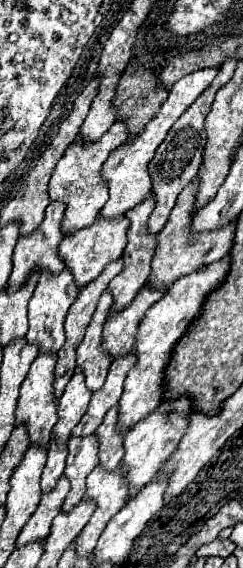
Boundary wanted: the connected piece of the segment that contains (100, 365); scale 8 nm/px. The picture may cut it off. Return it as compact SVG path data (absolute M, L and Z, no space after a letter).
M103 292L103 296L99 298L99 304L97 304L97 310L93 314L93 320L87 326L85 338L79 344L79 348L77 348L77 366L83 370L87 388L91 392L95 392L95 390L99 390L103 386L107 370L109 370L109 364L111 364L111 358L99 348L101 328L105 324L109 306L111 306L111 294Z

